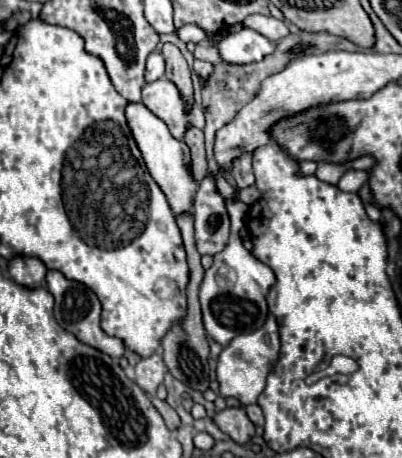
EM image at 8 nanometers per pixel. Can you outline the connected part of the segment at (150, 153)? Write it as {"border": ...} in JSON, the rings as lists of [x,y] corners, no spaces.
{"border":[[[127,104],[125,116],[129,120],[129,128],[133,132],[133,138],[141,150],[141,156],[147,164],[149,174],[161,188],[161,192],[167,196],[167,202],[173,210],[173,214],[185,214],[193,210],[193,198],[197,192],[197,182],[191,174],[191,152],[189,146],[183,140],[177,140],[171,136],[169,128],[163,120],[159,120],[153,112],[149,112],[143,104]]]}

